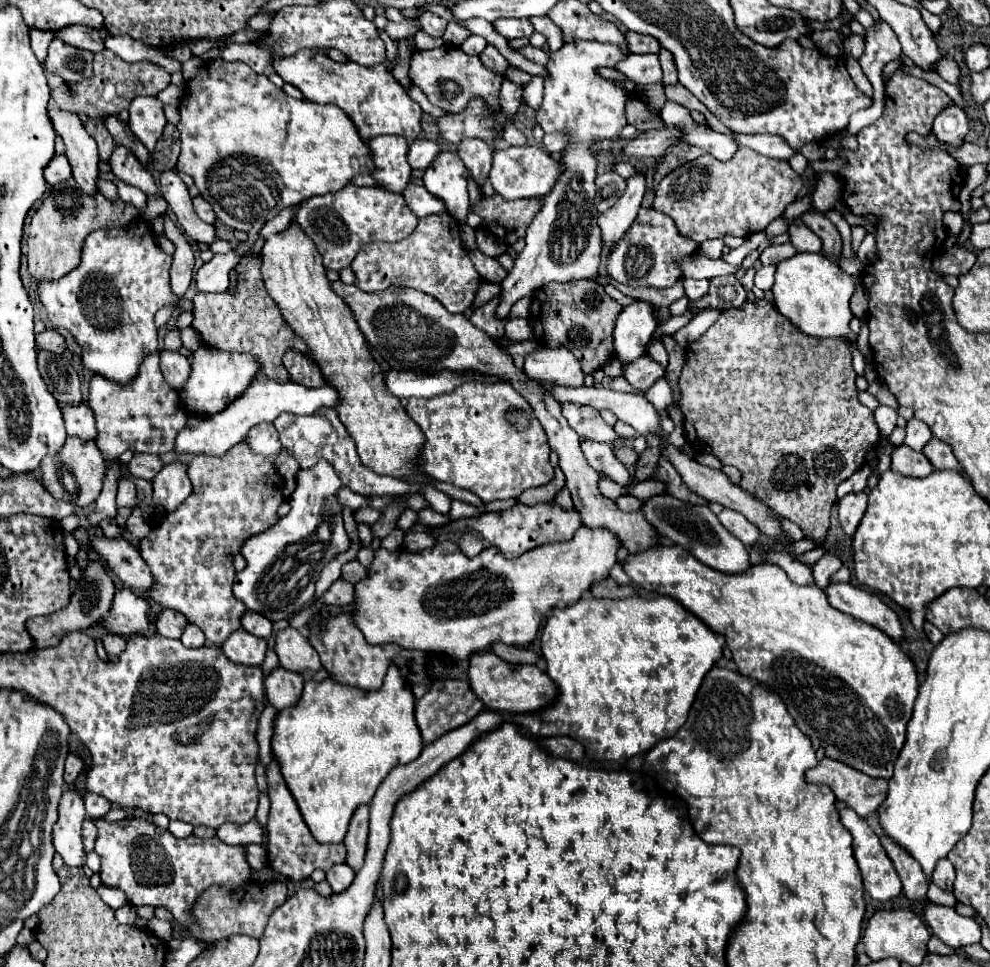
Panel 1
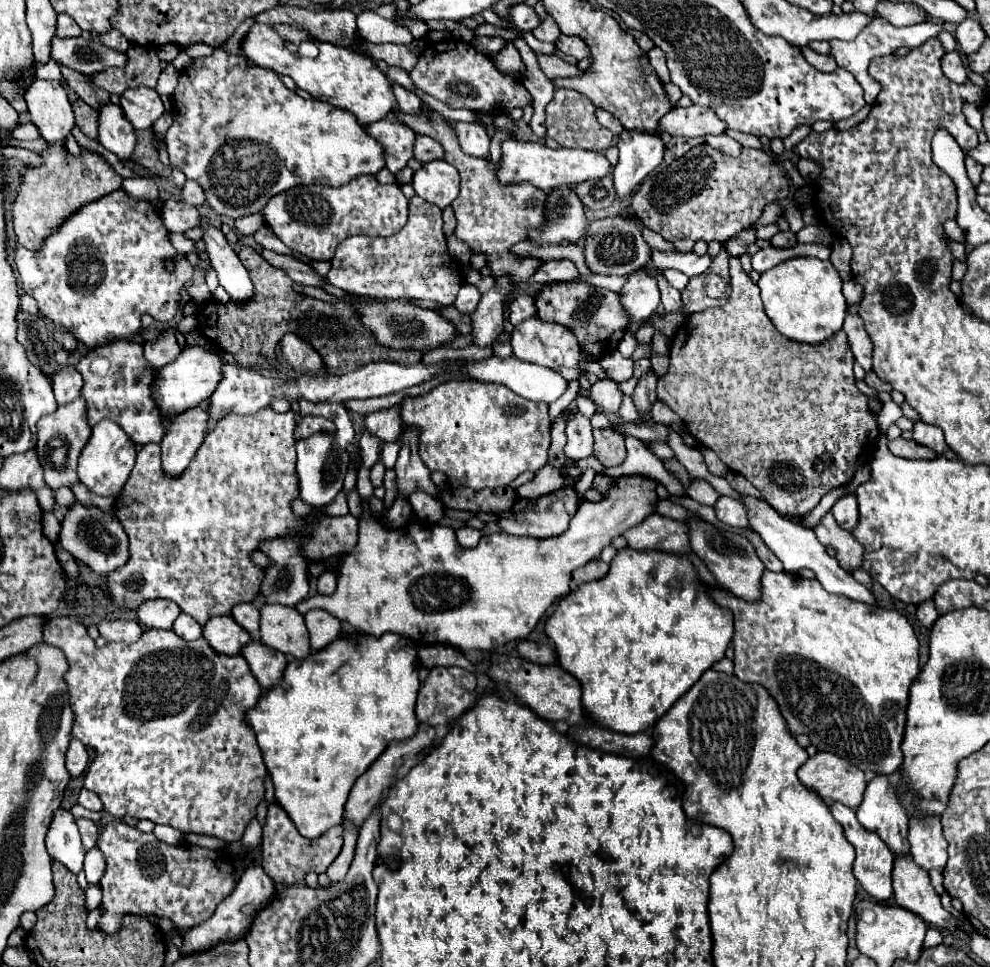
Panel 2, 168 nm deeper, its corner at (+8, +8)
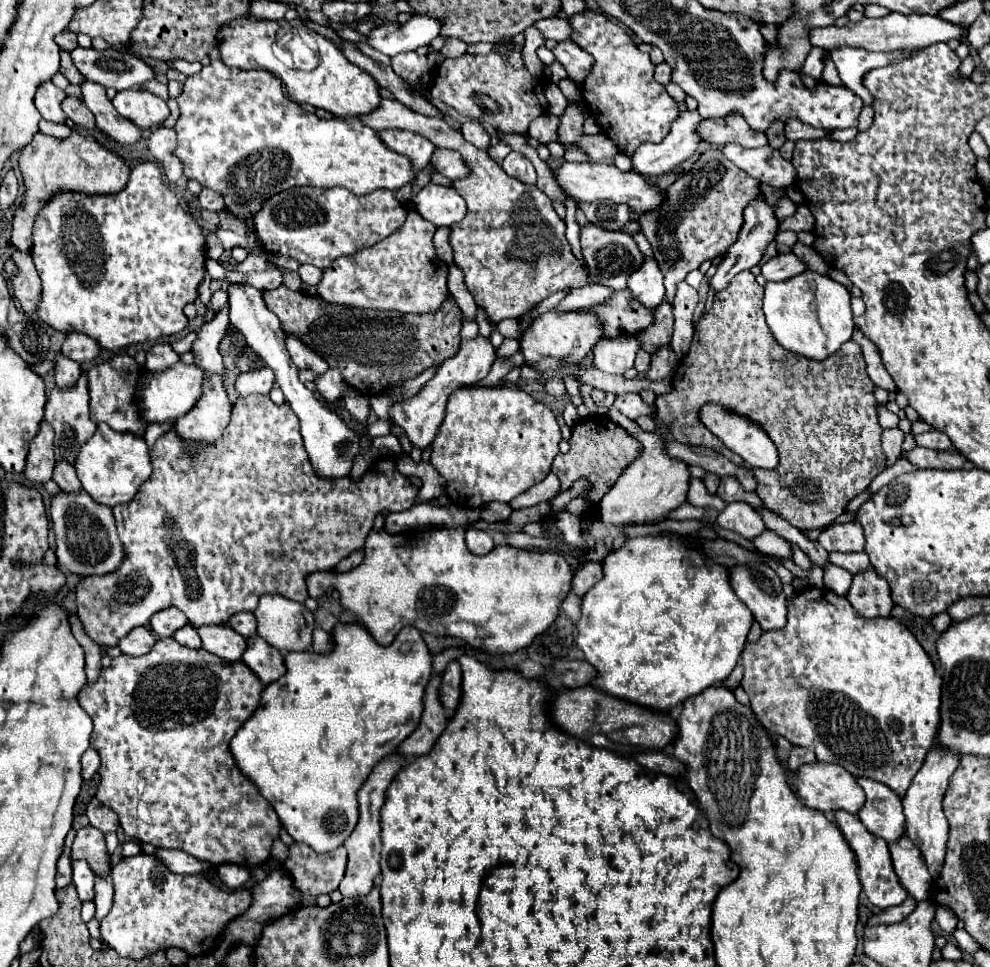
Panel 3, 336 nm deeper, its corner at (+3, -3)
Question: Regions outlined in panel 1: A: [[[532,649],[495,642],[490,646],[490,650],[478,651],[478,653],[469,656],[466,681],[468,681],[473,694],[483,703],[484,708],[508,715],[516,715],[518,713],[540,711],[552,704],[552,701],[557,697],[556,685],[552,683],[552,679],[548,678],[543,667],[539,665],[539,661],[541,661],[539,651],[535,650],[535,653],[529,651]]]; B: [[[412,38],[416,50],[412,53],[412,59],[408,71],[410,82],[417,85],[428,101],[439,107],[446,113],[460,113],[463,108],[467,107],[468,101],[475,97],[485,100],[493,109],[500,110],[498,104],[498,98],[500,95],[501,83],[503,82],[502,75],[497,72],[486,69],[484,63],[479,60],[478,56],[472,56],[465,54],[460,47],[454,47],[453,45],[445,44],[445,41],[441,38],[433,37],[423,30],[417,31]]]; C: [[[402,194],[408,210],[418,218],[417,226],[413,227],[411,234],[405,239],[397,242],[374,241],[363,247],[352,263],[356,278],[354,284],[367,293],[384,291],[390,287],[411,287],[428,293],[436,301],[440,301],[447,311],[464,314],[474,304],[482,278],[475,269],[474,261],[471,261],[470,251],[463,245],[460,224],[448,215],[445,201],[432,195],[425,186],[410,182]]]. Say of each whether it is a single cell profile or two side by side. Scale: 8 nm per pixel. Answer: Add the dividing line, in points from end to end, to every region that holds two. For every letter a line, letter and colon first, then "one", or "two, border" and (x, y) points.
A: two, border (491, 649), (500, 658), (511, 663), (538, 663)
B: two, border (445, 44), (430, 49), (416, 50)
C: two, border (447, 213), (429, 214), (418, 219)

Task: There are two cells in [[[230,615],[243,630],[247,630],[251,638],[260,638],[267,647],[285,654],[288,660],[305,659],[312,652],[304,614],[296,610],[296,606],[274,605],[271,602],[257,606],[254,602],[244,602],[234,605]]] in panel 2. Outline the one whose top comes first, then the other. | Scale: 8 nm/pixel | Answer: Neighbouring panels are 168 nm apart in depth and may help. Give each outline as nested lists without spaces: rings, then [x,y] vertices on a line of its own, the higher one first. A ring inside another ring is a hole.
[[[244,602],[234,605],[230,615],[232,615],[232,618],[235,619],[240,627],[243,627],[243,630],[247,630],[247,634],[251,638],[260,638],[259,628],[261,615],[259,606],[254,604],[254,602]]]
[[[262,603],[260,611],[260,641],[291,659],[305,659],[312,652],[309,630],[304,614],[296,606]]]

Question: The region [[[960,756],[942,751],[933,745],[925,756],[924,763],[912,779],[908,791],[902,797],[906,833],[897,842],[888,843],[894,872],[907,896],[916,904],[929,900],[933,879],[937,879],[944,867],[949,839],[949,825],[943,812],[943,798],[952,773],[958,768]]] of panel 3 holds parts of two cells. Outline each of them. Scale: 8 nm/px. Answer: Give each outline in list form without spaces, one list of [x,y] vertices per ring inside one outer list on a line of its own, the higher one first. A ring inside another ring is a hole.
[[[933,745],[925,756],[920,770],[912,779],[908,791],[902,797],[903,813],[906,820],[905,835],[921,851],[932,879],[937,879],[941,867],[944,867],[949,839],[949,825],[943,812],[942,801],[952,773],[958,768],[959,762],[959,755],[942,751],[938,745]]]
[[[906,835],[897,842],[888,843],[888,847],[894,872],[907,896],[916,904],[929,900],[933,879],[921,851]]]

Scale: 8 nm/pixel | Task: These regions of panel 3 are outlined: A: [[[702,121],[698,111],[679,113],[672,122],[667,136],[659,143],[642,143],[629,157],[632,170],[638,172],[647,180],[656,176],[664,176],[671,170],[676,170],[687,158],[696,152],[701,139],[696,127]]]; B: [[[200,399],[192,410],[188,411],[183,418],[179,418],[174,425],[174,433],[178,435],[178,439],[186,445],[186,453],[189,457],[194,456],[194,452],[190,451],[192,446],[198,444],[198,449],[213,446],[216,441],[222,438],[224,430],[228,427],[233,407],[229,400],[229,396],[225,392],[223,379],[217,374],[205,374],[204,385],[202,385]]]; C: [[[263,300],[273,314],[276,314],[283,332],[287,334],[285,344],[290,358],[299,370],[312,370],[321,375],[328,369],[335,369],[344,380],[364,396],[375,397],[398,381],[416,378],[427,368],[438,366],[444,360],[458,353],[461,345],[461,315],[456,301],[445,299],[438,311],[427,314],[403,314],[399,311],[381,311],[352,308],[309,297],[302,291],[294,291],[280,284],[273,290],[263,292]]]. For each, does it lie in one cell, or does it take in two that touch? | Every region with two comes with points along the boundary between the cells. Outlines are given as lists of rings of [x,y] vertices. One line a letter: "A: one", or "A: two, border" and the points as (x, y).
A: one
B: one
C: two, border (287, 335), (295, 335), (317, 353), (328, 364), (329, 368)

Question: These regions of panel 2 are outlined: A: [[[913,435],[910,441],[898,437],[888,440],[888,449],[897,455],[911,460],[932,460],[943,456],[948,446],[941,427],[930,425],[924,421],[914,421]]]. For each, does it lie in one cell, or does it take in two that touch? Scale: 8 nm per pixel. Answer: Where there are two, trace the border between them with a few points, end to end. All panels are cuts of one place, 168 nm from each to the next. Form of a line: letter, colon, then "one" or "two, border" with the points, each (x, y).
A: two, border (913, 440), (928, 446), (938, 455)

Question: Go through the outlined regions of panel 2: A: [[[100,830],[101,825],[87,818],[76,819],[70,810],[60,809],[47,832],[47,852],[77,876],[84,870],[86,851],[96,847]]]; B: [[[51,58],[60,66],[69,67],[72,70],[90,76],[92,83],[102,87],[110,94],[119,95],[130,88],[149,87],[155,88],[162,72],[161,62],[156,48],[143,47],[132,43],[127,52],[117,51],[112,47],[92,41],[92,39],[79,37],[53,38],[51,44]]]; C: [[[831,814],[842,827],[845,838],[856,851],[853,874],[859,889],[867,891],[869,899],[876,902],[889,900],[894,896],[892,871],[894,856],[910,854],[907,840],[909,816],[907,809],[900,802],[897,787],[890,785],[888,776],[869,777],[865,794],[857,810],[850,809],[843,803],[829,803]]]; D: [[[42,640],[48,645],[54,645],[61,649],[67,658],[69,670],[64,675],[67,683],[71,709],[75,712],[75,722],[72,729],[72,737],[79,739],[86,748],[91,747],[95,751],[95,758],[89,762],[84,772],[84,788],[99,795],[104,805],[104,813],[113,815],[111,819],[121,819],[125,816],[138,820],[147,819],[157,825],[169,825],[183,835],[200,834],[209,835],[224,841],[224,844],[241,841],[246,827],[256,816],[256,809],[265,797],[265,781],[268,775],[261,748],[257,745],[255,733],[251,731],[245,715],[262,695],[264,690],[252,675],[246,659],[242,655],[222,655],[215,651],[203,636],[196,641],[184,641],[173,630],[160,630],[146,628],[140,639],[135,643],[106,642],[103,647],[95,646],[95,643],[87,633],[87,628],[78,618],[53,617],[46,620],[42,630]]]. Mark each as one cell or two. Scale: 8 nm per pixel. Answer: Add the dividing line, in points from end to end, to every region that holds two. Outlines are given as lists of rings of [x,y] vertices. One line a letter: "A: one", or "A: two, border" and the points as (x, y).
A: two, border (76, 819), (74, 822), (78, 828), (82, 846), (86, 850)
B: two, border (126, 52), (127, 60), (124, 66), (110, 67), (90, 76)
C: two, border (856, 810), (856, 818), (868, 830), (874, 832), (894, 855)
D: one

